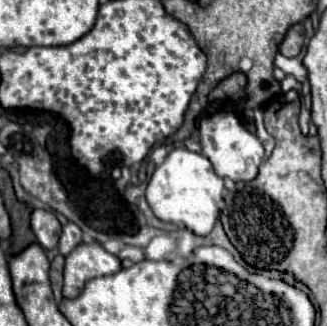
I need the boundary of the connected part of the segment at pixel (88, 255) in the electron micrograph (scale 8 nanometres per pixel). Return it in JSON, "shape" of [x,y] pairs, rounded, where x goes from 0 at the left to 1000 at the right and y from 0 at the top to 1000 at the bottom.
{"shape":[[[248,745],[199,794],[199,880],[193,911],[223,917],[248,899],[272,856],[309,844],[346,844],[370,825],[358,782],[321,770],[303,745]]]}

